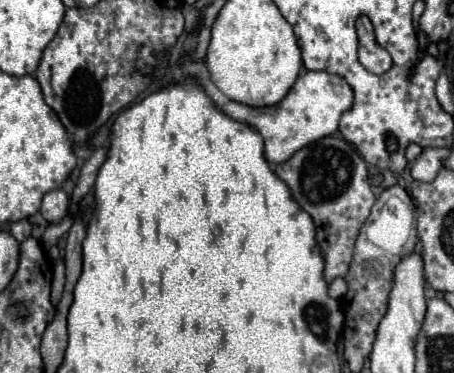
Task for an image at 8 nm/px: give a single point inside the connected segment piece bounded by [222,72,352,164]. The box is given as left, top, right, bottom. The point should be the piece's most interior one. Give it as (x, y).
(311, 110)

